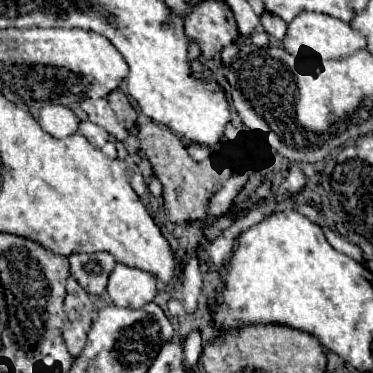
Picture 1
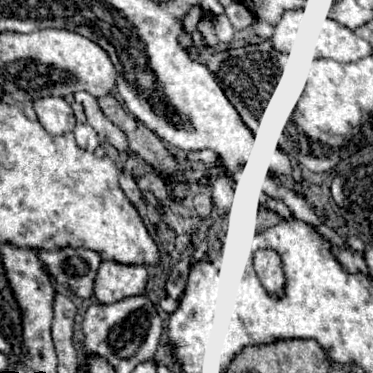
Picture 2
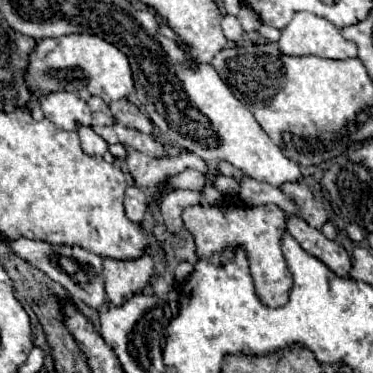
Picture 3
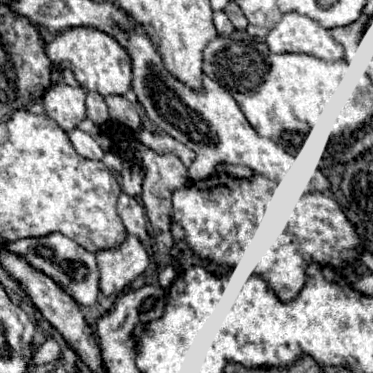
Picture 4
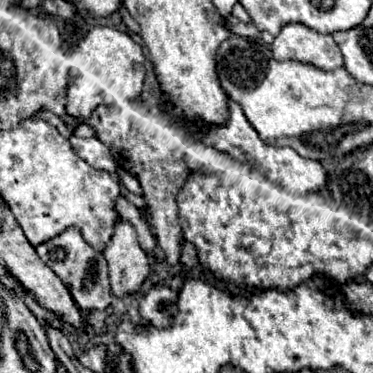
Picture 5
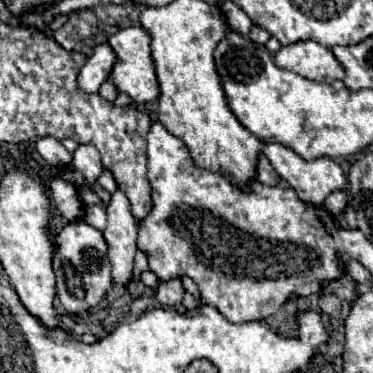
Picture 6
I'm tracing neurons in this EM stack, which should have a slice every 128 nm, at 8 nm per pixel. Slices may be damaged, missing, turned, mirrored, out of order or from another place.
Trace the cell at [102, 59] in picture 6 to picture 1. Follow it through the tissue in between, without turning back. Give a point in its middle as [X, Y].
[61, 122]

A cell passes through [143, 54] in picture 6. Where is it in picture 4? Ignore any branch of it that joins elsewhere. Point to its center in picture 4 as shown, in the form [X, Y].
[99, 62]

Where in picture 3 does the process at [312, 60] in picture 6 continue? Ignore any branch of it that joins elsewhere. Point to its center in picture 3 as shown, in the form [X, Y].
[306, 35]

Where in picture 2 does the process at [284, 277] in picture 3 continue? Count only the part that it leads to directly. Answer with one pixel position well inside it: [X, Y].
[268, 265]

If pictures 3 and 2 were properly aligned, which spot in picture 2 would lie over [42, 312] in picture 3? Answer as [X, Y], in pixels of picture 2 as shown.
[30, 309]

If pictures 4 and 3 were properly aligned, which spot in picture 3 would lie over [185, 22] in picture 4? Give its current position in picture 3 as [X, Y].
[198, 28]

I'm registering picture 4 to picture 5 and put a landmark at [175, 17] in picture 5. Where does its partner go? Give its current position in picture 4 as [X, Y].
[166, 13]

